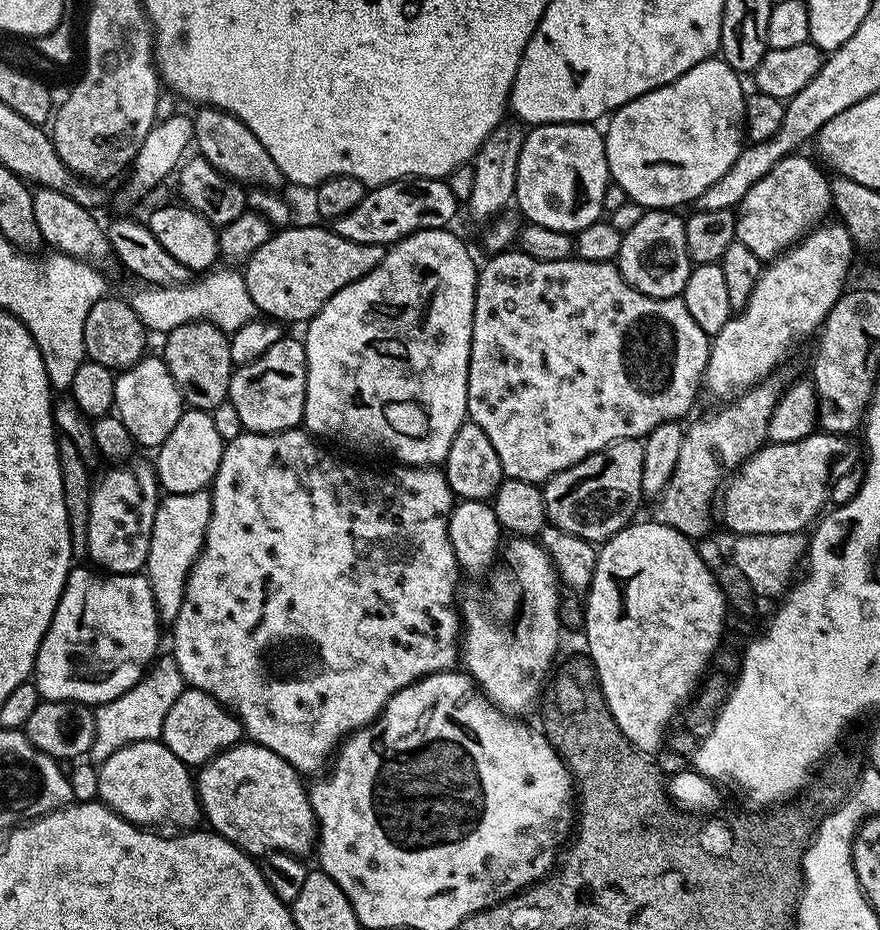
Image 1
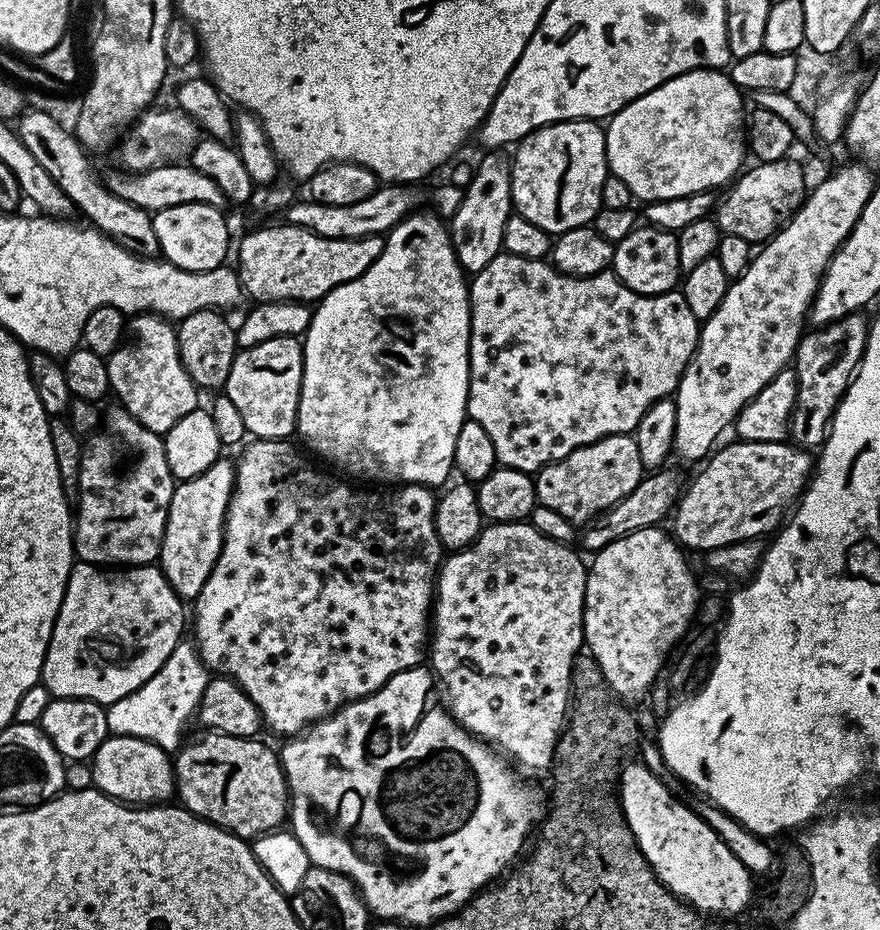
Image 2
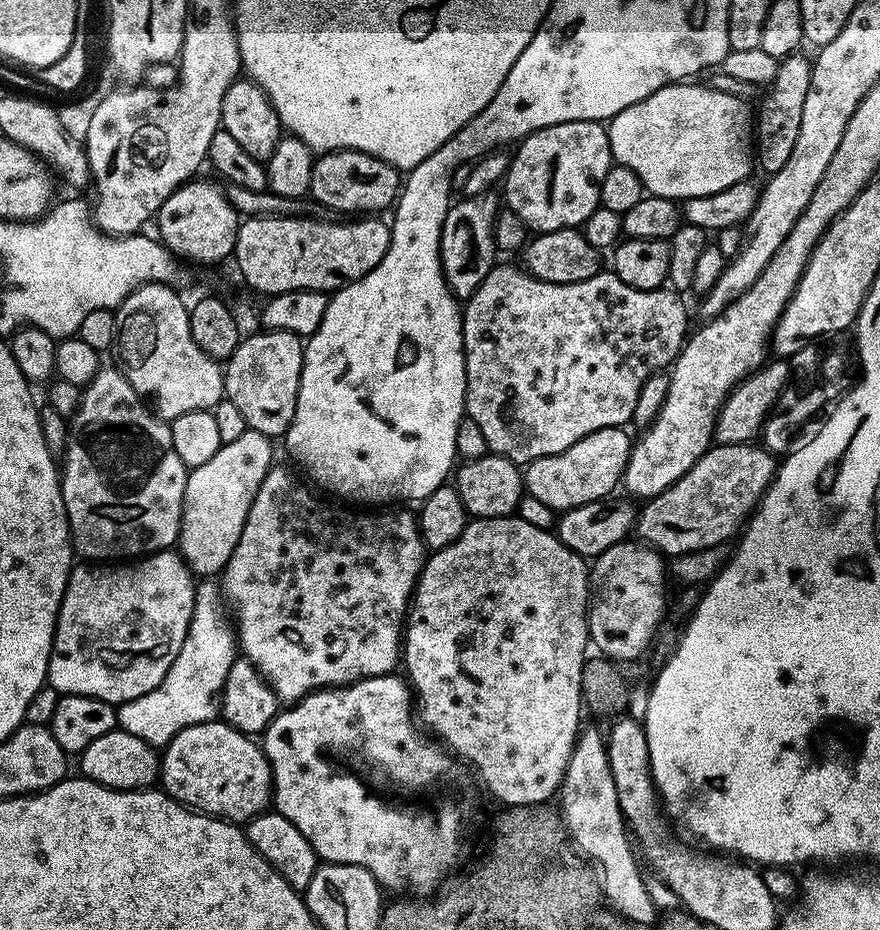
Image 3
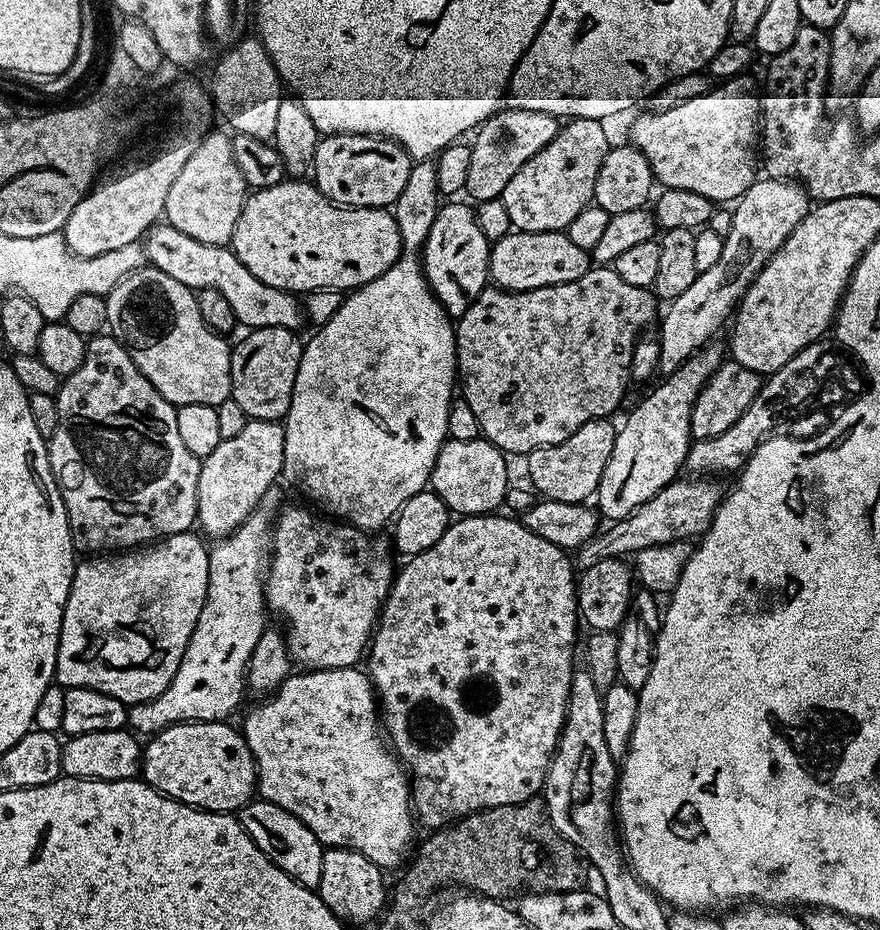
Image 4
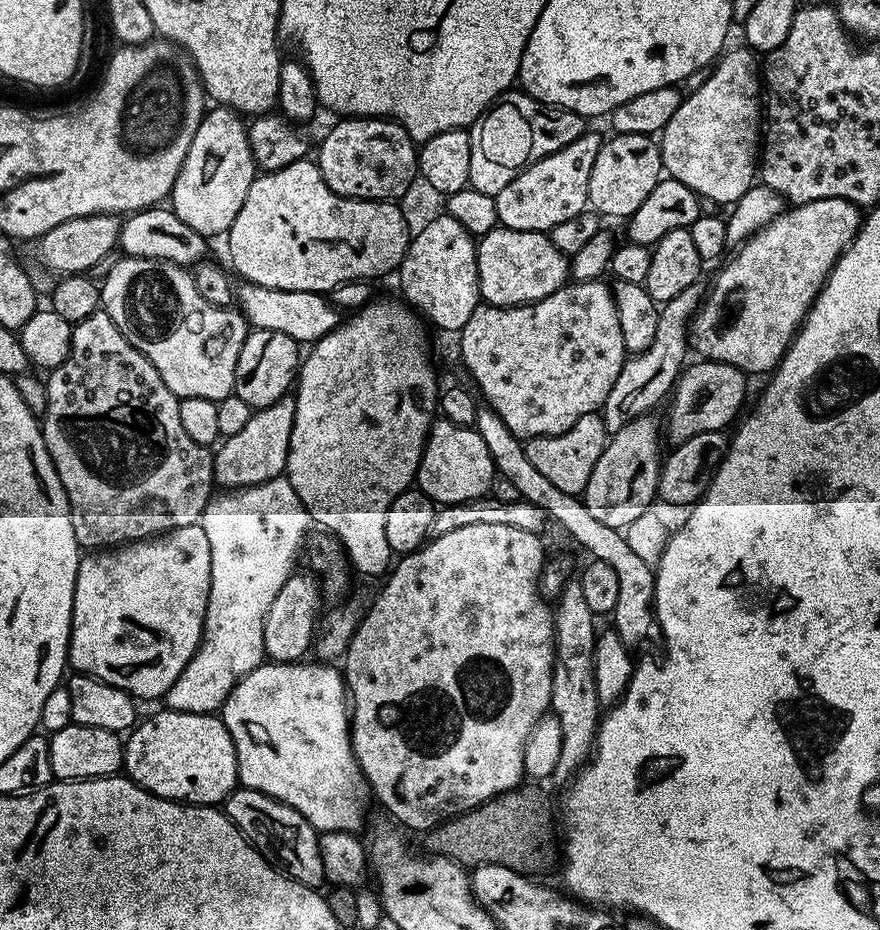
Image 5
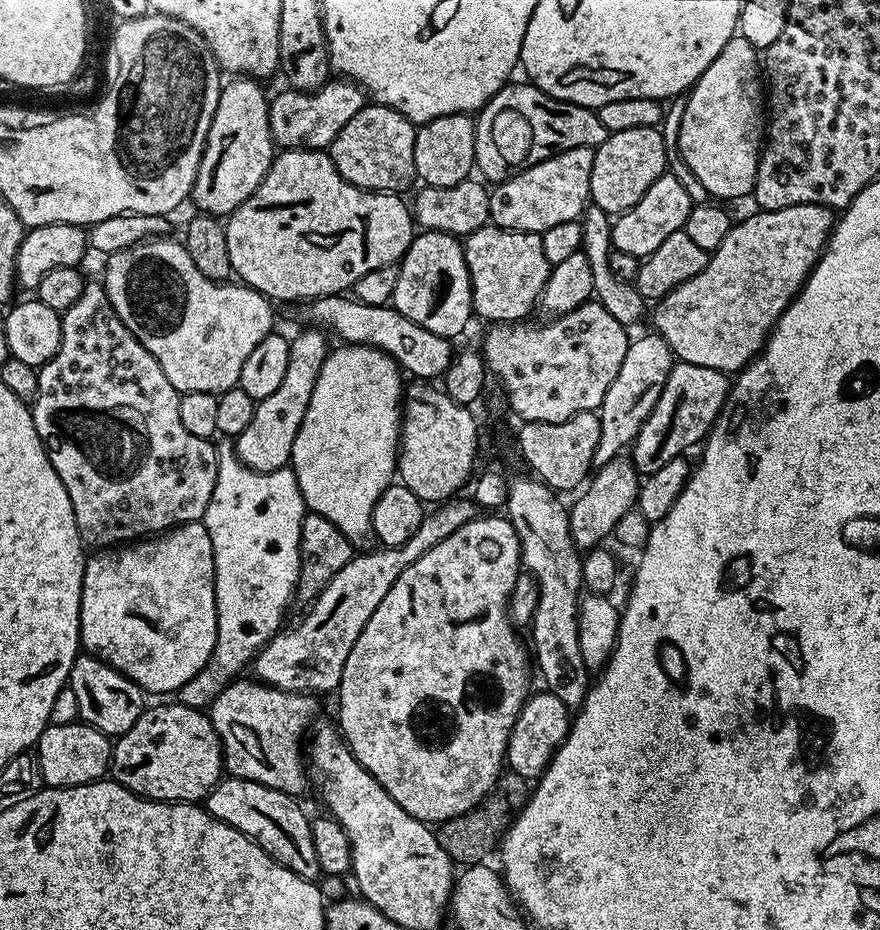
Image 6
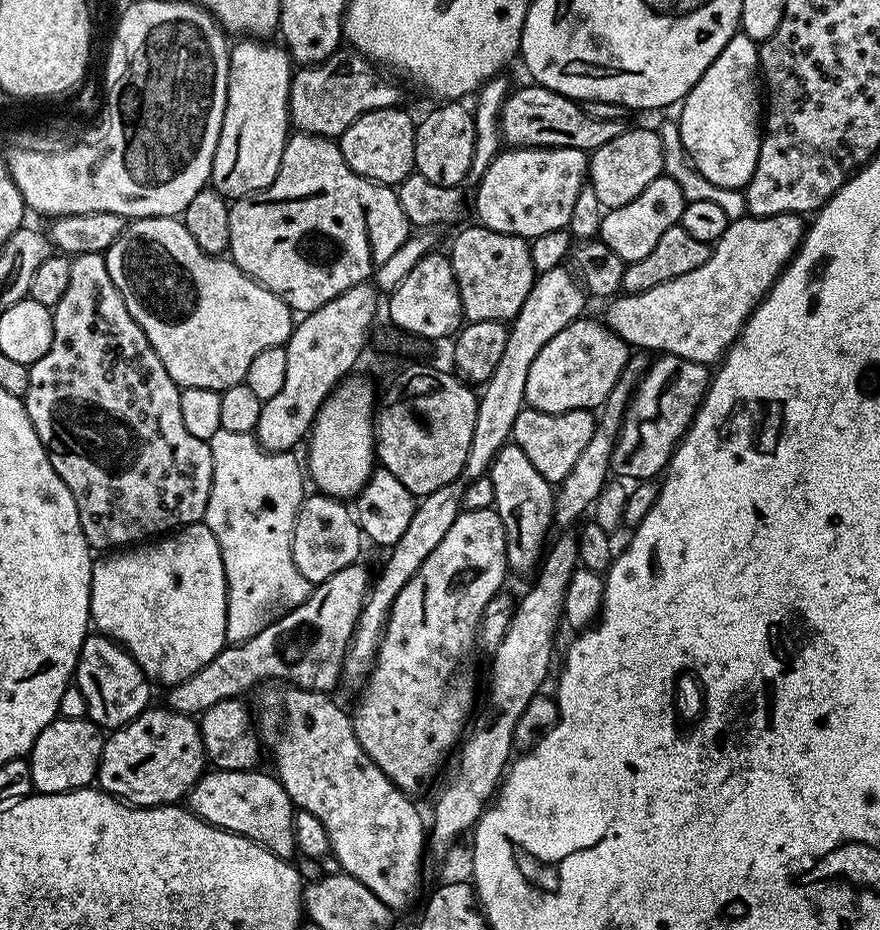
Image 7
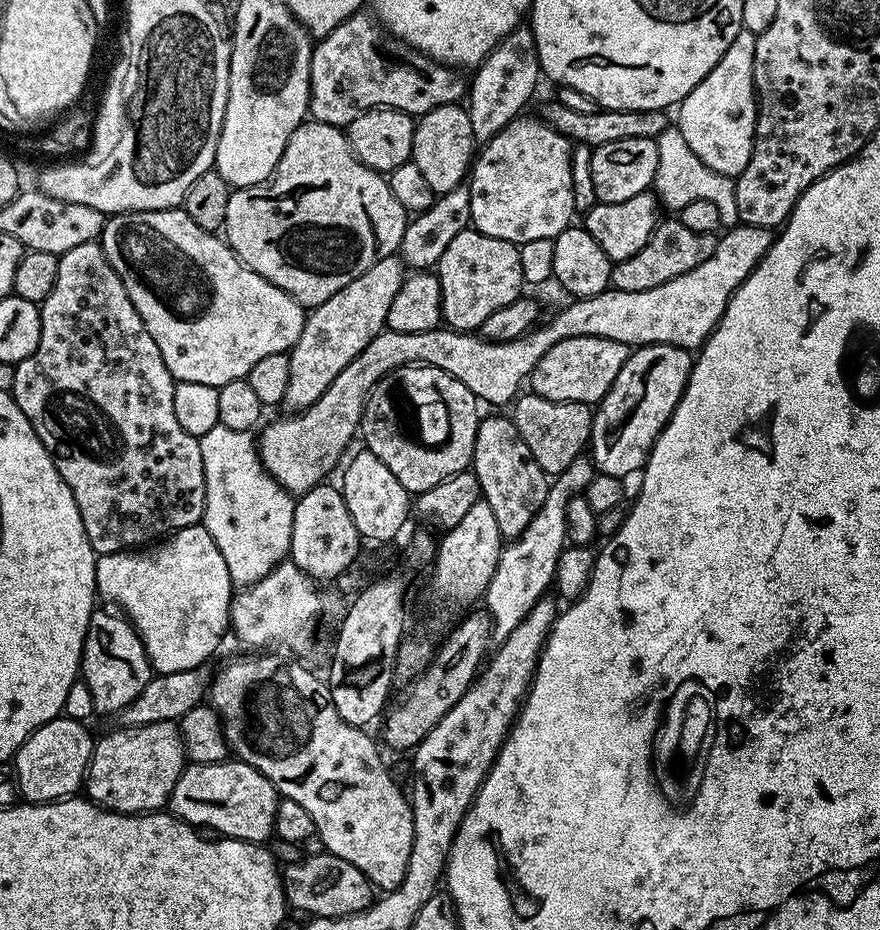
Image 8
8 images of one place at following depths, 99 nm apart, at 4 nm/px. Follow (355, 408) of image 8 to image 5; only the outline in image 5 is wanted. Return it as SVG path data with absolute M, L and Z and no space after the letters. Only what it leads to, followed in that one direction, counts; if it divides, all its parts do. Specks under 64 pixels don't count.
M842 194L831 196L830 198L822 198L814 202L806 202L789 207L787 210L771 220L765 228L758 230L749 240L745 240L743 244L735 249L736 257L721 270L716 276L716 281L712 284L712 289L707 289L706 295L703 297L702 303L696 309L696 315L690 321L690 344L693 349L696 348L699 354L705 360L716 360L719 364L729 364L735 368L740 368L745 374L753 374L752 372L771 373L779 364L780 359L786 354L786 350L791 346L792 339L799 332L804 319L808 317L808 311L812 309L812 303L818 298L818 294L824 289L824 283L828 280L832 268L840 261L840 256L852 245L852 239L858 234L862 223L862 209L859 204L850 202Z

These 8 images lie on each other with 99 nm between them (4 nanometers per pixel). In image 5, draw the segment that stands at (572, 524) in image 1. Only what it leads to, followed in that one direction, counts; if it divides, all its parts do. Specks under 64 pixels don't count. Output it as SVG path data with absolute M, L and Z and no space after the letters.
M600 412L582 414L570 430L557 436L536 436L524 444L527 459L541 476L551 485L558 487L568 495L579 497L586 490L586 482L590 482L590 474L594 474L594 466L598 466L598 458L602 458L602 450L608 444L610 433L604 424Z

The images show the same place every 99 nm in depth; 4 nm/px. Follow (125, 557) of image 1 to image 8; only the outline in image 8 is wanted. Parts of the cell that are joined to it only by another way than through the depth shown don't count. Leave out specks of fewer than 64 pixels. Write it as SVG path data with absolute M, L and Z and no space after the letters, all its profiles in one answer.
M95 241L82 242L82 246L74 246L74 250L66 250L59 256L58 278L54 282L54 290L46 294L40 303L42 318L42 338L38 338L38 350L30 358L14 367L14 386L11 394L16 405L26 414L30 426L38 434L38 438L52 455L58 474L70 486L74 494L74 502L78 502L78 514L82 514L82 526L86 530L86 538L90 538L90 546L99 555L111 552L135 550L141 546L151 545L161 538L185 528L191 524L201 523L204 519L204 463L202 450L197 437L186 434L182 430L178 418L174 415L174 390L177 381L172 379L170 370L166 370L166 362L162 362L162 350L158 350L158 342L150 338L150 330L142 322L138 310L134 310L134 302L130 302L130 294L126 294L126 286L122 286L122 278L118 278L118 270L110 266L103 246Z

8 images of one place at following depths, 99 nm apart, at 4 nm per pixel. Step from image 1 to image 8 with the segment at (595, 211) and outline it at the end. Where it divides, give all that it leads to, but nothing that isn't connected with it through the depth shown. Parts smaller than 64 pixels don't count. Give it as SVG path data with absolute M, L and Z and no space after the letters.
M517 118L511 120L501 132L494 134L488 143L479 149L478 155L475 157L474 163L470 169L470 179L467 181L470 188L471 227L482 234L486 234L490 238L502 238L506 242L510 242L517 246L525 244L526 242L534 242L534 238L555 240L558 233L562 230L566 230L573 223L572 216L575 217L577 215L577 210L574 206L574 178L572 177L573 141L555 132L548 124L544 123L543 119L524 119L525 118Z

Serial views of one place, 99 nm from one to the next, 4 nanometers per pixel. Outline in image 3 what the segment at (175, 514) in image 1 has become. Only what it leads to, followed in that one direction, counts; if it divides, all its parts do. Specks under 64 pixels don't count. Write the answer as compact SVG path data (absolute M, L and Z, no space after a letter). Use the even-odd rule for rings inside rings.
M249 430L235 442L221 444L210 462L202 462L202 466L189 471L186 494L182 498L178 551L197 577L219 577L230 562L234 546L238 546L238 538L242 538L242 526L246 526L246 514L250 514L258 486L274 467L272 444L261 432ZM236 464L248 464L248 480L240 480L240 468Z

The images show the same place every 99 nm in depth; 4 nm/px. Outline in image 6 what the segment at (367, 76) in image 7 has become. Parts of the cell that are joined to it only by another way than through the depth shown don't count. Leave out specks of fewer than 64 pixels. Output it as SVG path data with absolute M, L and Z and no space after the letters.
M332 78L316 92L297 92L283 90L268 102L270 134L277 149L315 148L327 150L338 138L338 130L358 114L366 103L366 93L359 84L353 84L347 78Z

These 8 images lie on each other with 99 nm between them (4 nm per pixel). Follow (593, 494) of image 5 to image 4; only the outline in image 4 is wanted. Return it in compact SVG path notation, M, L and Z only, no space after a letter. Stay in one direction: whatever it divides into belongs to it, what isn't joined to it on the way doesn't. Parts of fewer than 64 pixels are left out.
M705 347L678 366L678 370L667 373L663 377L664 381L649 396L642 397L633 406L624 425L619 425L614 450L610 452L610 462L606 462L602 482L598 482L594 497L595 507L605 521L615 522L626 518L638 510L642 502L654 498L658 490L681 475L688 448L693 444L692 407L704 383L722 363L719 350L712 347Z

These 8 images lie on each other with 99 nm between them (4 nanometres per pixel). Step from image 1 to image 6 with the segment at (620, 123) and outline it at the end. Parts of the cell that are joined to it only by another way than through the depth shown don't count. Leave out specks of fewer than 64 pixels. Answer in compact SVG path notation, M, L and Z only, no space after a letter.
M739 34L730 38L722 46L722 54L700 77L687 93L686 110L678 117L680 129L676 132L676 148L684 159L692 176L709 192L709 197L720 202L736 200L753 191L756 186L756 171L762 151L762 141L766 136L766 84L762 79L762 60L758 49L750 46L746 38Z

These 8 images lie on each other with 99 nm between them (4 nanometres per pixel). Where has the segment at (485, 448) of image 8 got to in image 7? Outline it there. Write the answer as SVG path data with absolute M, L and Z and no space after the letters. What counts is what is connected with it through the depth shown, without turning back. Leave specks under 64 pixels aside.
M511 442L505 444L503 450L494 458L490 475L494 482L494 507L497 514L502 518L502 526L506 534L508 567L513 573L528 572L532 567L533 571L541 563L546 552L546 545L549 543L548 531L554 528L553 485L549 484L546 478L542 478L542 474L538 474L538 470L534 470L530 458L526 458L526 454L522 454L518 445Z

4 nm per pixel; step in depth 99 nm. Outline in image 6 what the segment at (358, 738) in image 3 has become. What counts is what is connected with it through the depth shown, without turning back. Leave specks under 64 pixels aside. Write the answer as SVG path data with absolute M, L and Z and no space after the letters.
M252 678L244 679L233 680L210 705L212 725L224 747L227 775L282 790L293 798L299 797L299 792L310 784L302 745L313 727L317 697L302 692L284 692Z

